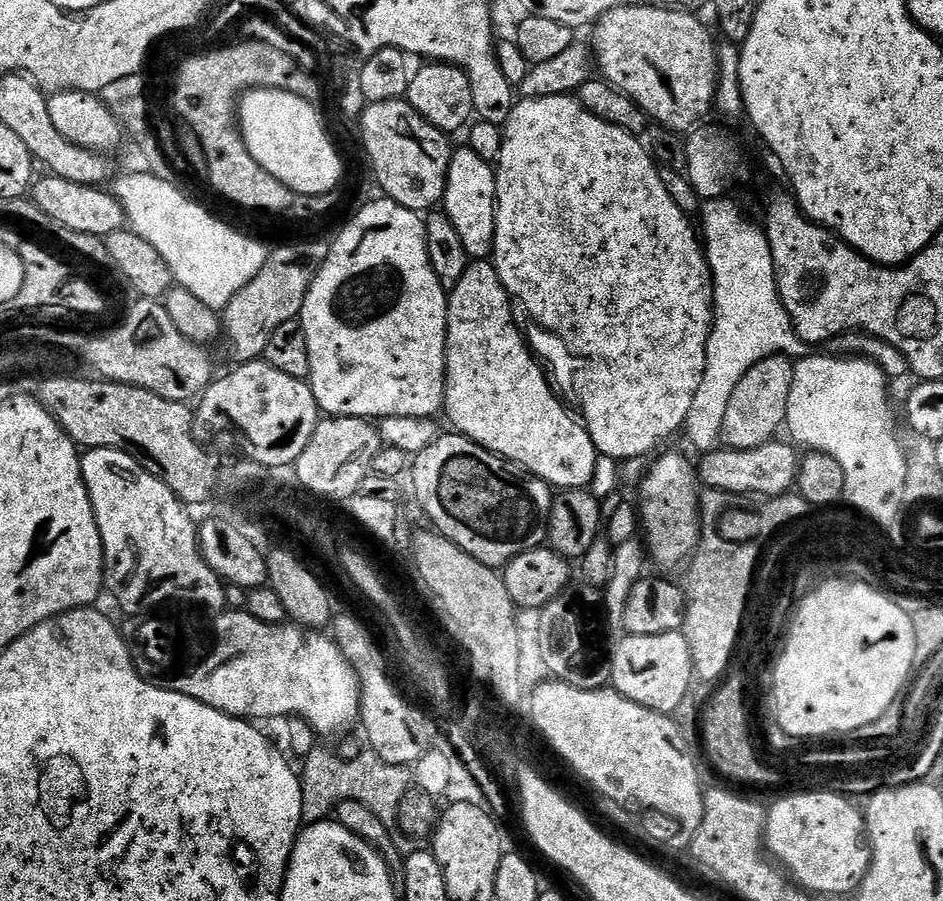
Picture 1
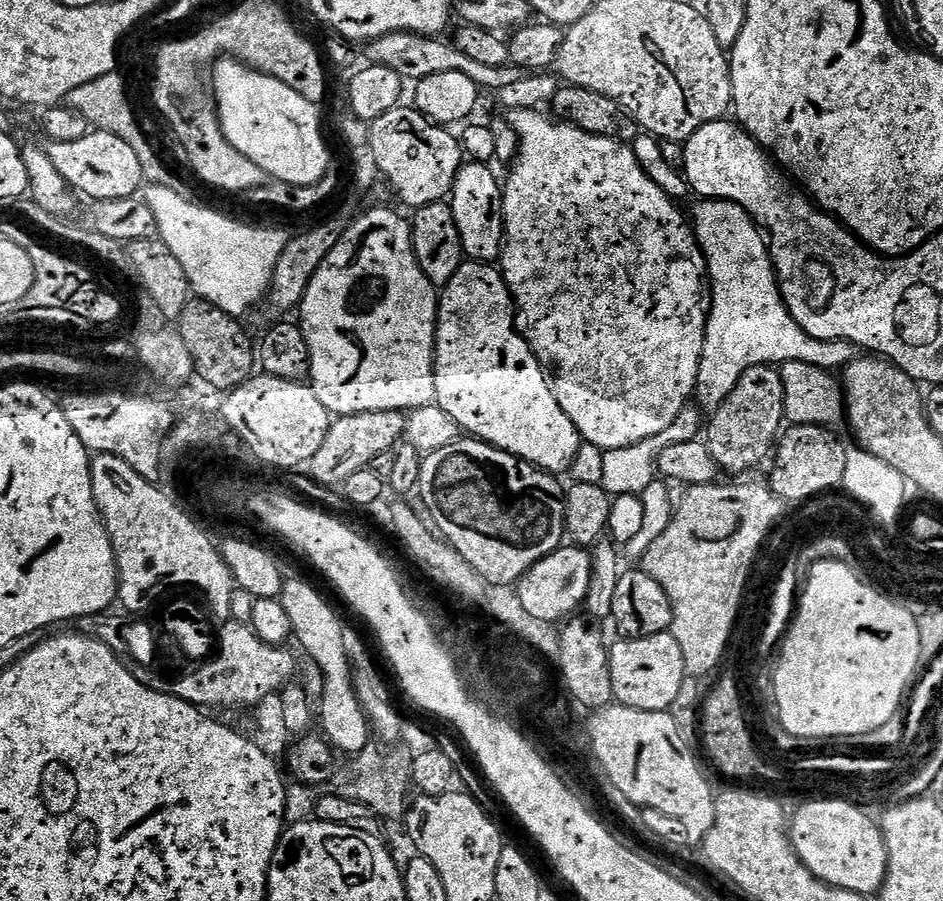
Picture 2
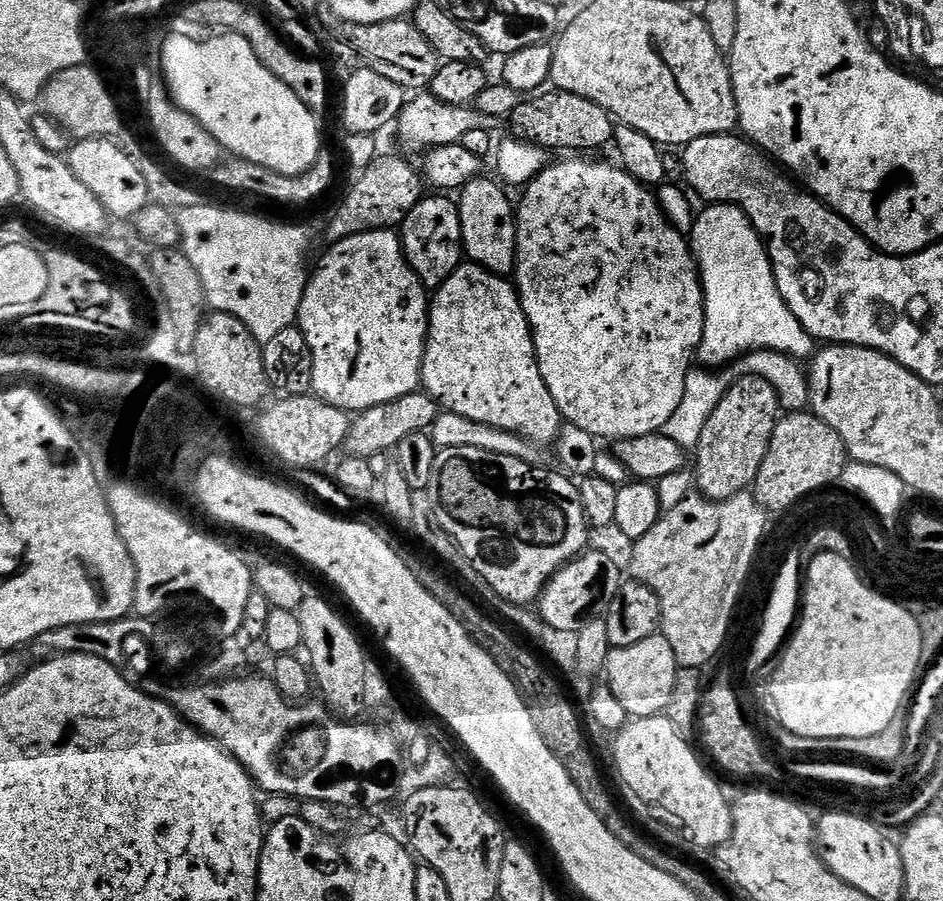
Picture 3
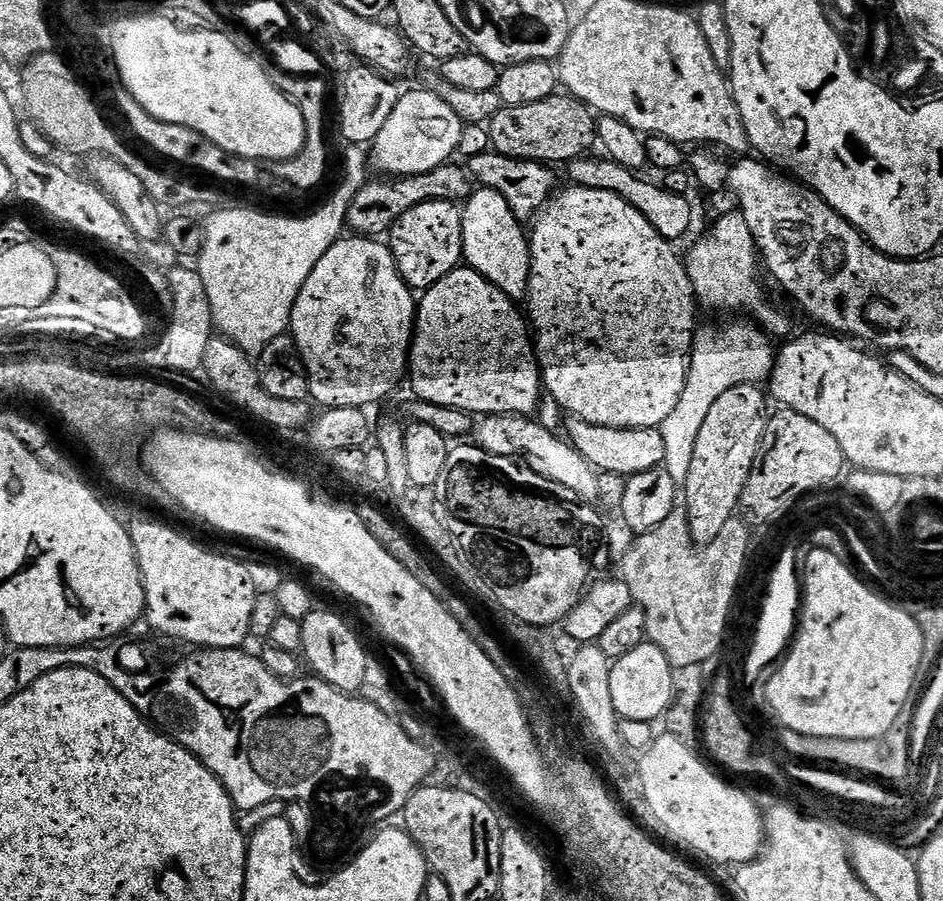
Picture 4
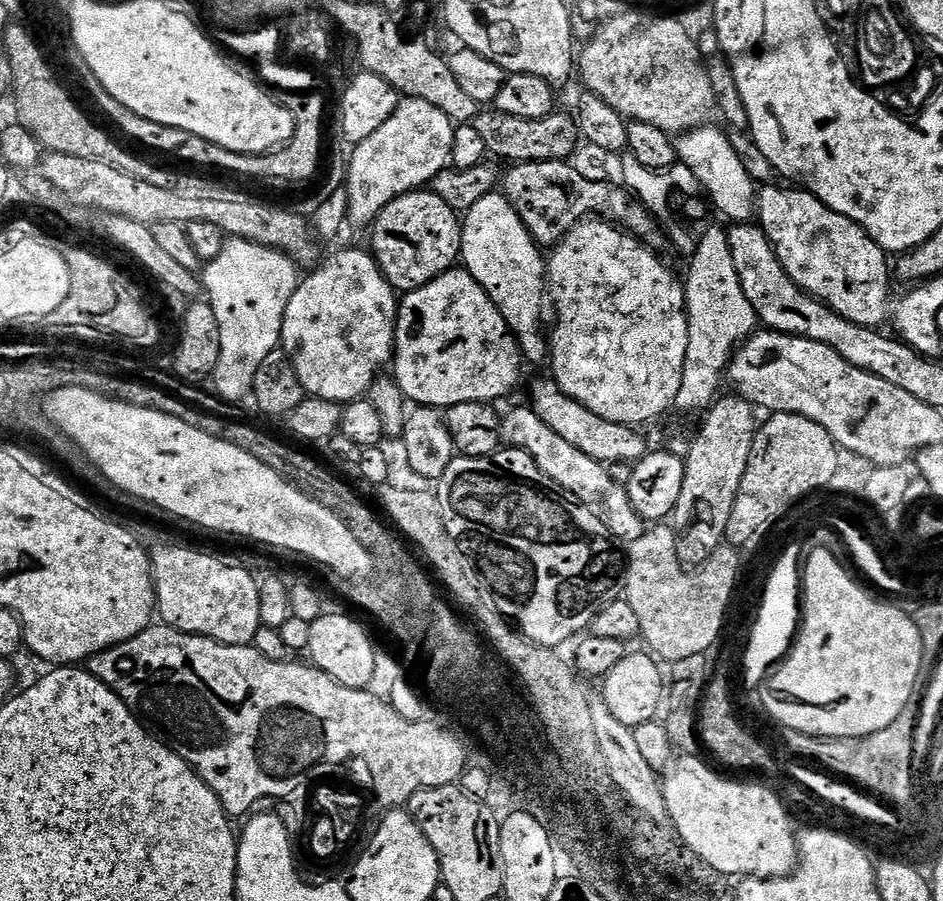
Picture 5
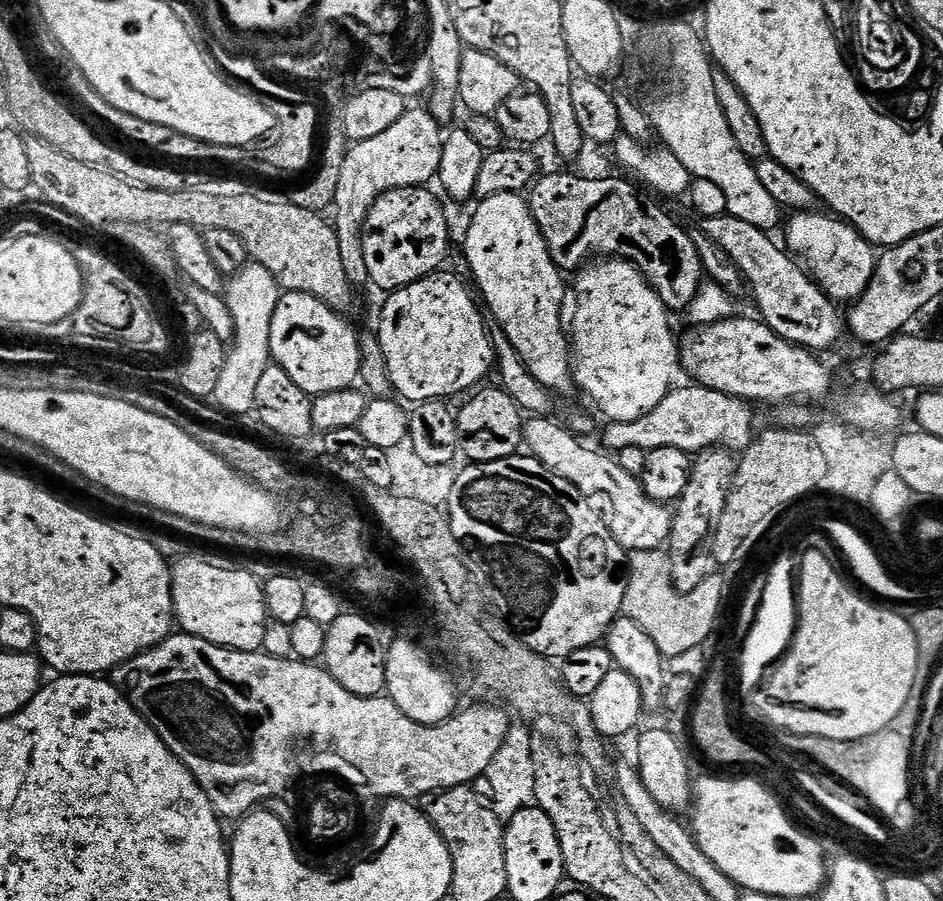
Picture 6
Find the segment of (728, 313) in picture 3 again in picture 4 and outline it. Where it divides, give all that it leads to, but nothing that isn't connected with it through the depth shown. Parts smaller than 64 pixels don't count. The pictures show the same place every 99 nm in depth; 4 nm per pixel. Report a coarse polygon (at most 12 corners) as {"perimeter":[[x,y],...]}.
{"perimeter":[[739,210],[686,252],[697,301],[745,312],[773,338],[792,320],[764,293],[756,239]]}

